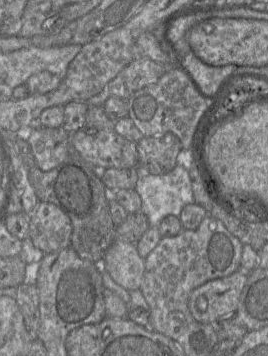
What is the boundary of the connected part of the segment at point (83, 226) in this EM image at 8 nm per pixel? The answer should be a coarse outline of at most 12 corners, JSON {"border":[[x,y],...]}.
{"border":[[76,153],[31,167],[39,202],[72,224],[80,258],[101,263],[117,237],[100,170]]}

